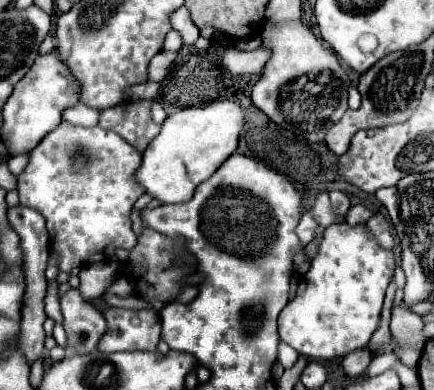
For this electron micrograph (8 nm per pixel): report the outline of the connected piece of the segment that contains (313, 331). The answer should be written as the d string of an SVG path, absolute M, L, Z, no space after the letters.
M332 224L324 230L312 266L300 280L296 298L280 312L280 340L312 360L342 358L364 348L378 328L394 268L394 252L384 250L368 232L366 224Z

